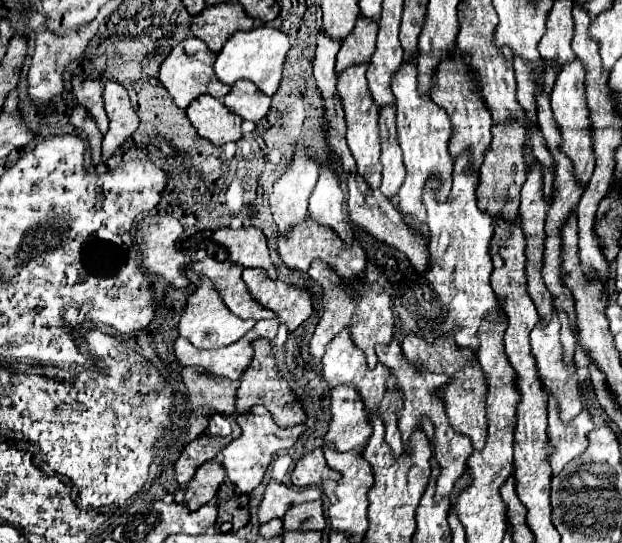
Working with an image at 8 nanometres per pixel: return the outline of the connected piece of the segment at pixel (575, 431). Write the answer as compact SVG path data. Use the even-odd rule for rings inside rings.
M553 399L549 403L549 409L551 411L547 433L549 433L549 447L553 447L553 453L547 457L547 461L555 475L561 473L571 459L579 457L587 449L587 433L593 429L593 423L585 411L579 413L569 425L561 423Z

